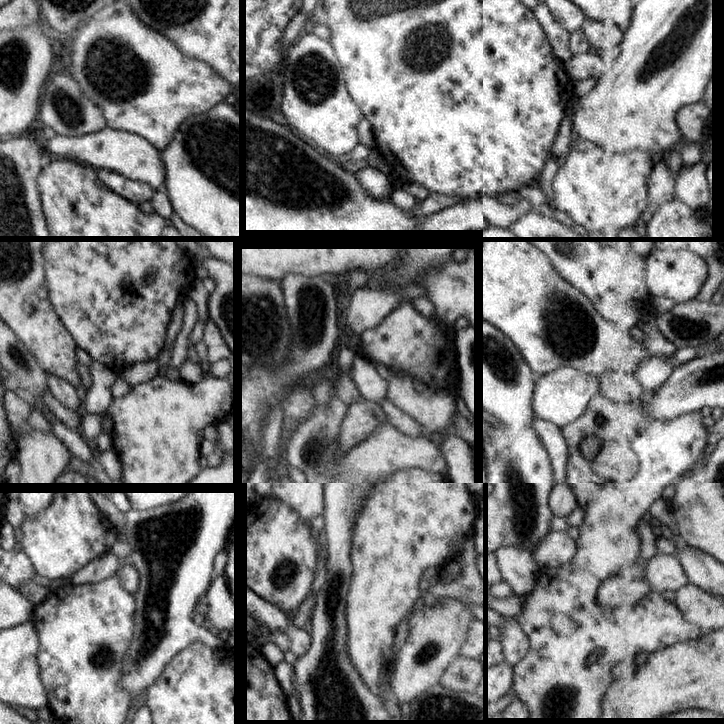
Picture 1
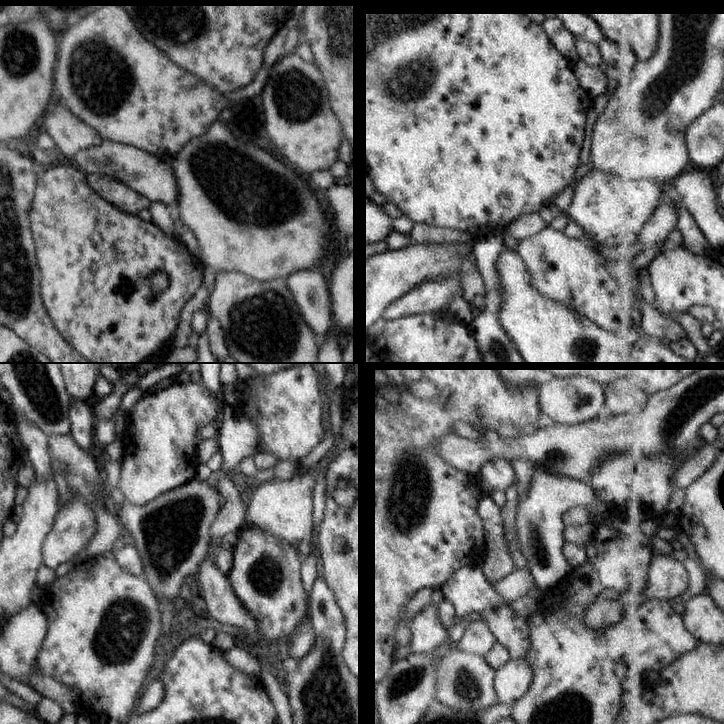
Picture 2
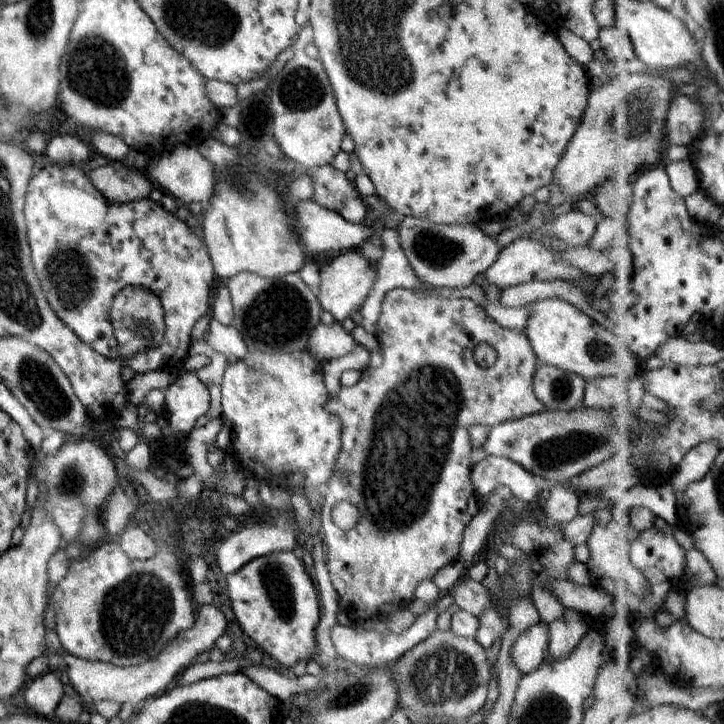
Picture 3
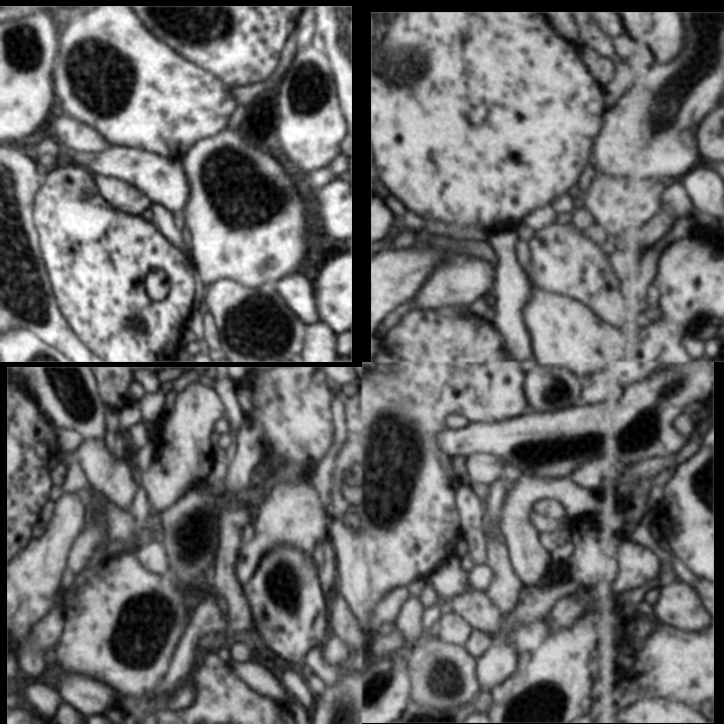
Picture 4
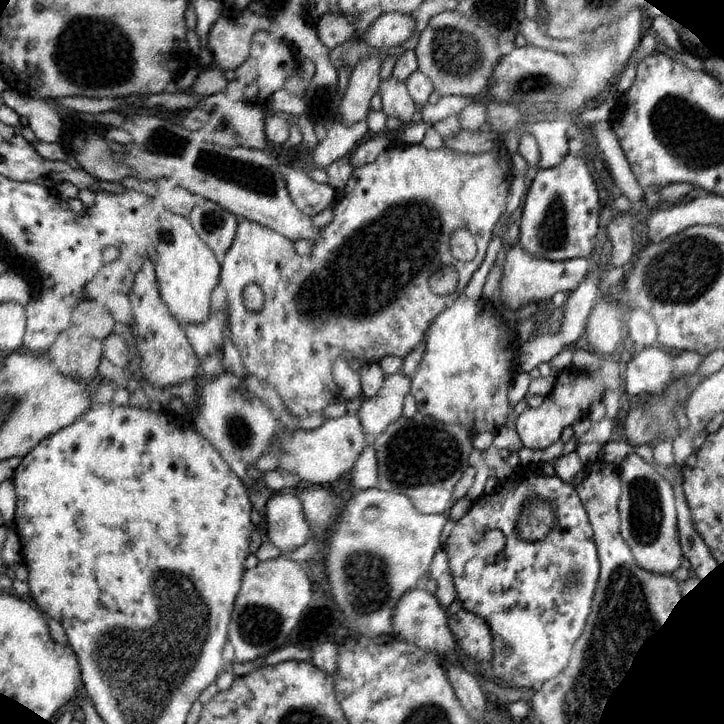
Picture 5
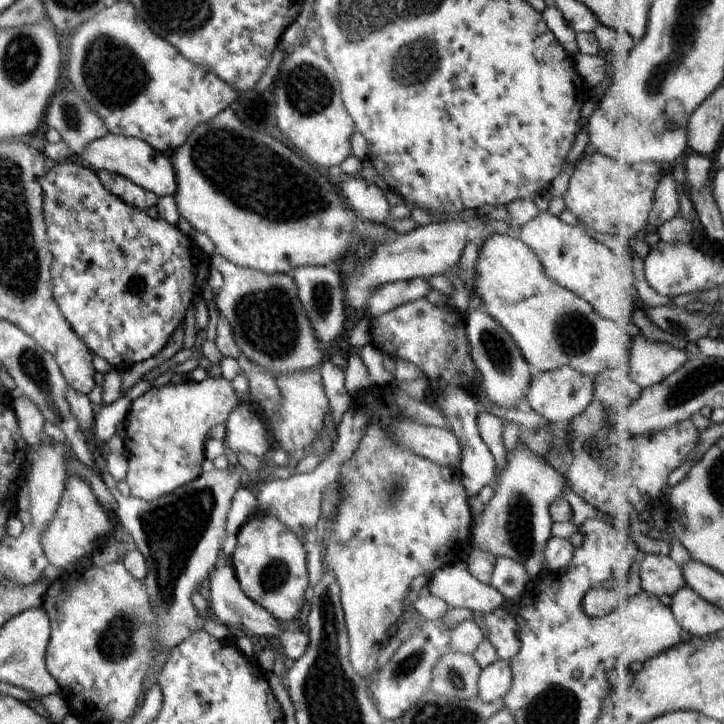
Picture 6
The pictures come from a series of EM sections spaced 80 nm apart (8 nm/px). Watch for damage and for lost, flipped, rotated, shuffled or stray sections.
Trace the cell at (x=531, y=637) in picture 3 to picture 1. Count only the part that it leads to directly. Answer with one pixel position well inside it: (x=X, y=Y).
(x=496, y=682)

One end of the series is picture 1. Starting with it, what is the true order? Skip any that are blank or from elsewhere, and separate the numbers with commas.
1, 6, 2, 4, 5, 3

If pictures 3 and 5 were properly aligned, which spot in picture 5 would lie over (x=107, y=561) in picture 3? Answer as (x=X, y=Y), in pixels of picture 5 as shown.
(x=675, y=333)

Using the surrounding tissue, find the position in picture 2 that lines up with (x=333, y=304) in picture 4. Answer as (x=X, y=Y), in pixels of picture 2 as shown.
(x=340, y=301)

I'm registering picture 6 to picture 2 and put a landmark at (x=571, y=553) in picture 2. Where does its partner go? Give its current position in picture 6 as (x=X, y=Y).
(x=559, y=545)

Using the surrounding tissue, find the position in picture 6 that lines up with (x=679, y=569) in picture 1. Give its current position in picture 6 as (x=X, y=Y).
(x=674, y=575)

